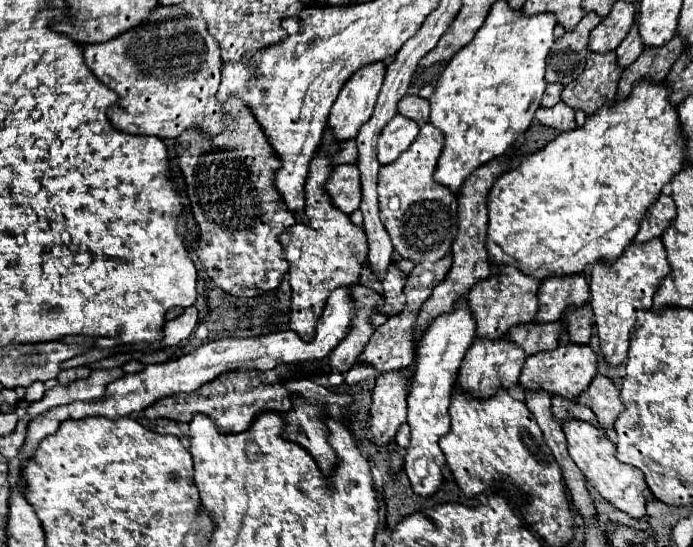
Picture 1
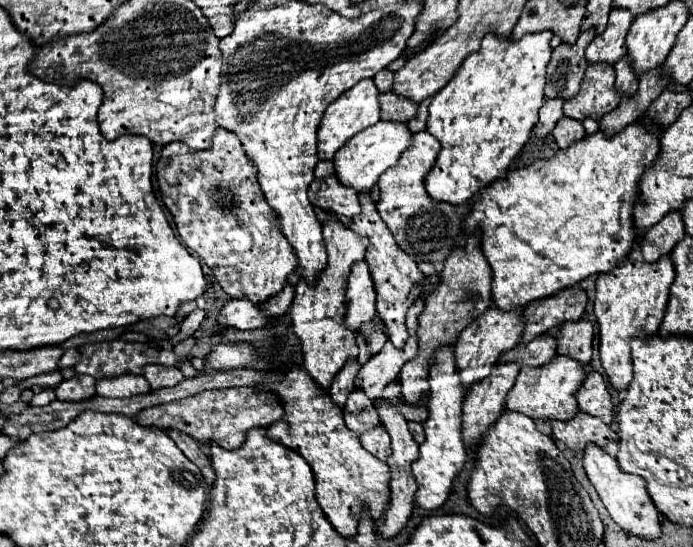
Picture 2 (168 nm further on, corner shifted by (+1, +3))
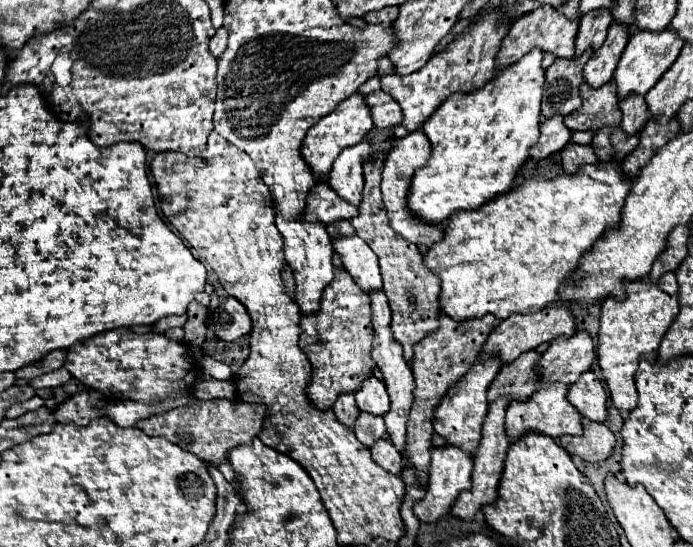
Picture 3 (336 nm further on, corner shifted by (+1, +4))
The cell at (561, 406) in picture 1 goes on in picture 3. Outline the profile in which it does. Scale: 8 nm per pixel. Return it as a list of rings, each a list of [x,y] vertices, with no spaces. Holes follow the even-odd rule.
[[[587,422],[581,436],[561,436],[559,444],[571,454],[587,462],[599,462],[611,456],[615,446],[615,434],[599,422]]]

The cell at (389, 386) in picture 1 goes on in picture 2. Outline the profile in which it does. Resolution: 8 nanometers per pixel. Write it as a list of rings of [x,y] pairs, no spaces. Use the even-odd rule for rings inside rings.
[[[375,427],[371,431],[365,431],[361,435],[361,443],[369,453],[373,453],[381,461],[387,461],[387,457],[391,455],[391,439],[383,427]]]

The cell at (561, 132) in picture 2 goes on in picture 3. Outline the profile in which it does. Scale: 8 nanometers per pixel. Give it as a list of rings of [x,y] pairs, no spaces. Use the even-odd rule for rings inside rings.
[[[567,142],[563,146],[563,150],[561,150],[561,162],[563,162],[563,170],[571,174],[573,170],[577,170],[579,164],[593,164],[593,162],[597,162],[597,156],[595,156],[591,146],[581,146],[581,144]]]

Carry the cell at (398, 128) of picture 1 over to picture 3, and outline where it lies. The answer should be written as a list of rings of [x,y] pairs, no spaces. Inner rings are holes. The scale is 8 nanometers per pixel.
[[[381,132],[363,138],[355,146],[347,146],[337,160],[333,162],[333,168],[329,172],[329,186],[347,202],[359,204],[361,202],[361,190],[363,190],[363,164],[375,156],[373,150],[393,144],[395,138],[389,138]]]

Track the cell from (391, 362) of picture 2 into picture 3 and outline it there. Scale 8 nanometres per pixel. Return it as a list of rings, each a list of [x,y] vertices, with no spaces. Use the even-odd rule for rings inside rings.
[[[369,376],[365,378],[365,382],[361,384],[361,388],[355,392],[355,400],[359,410],[363,412],[371,412],[371,414],[385,414],[385,410],[389,410],[389,396],[385,390],[383,380]]]

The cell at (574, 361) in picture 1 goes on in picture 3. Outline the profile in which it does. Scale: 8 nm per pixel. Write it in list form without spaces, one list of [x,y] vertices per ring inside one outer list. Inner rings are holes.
[[[551,382],[543,384],[539,390],[535,390],[527,400],[511,400],[507,406],[505,416],[505,428],[511,442],[515,442],[521,434],[535,430],[547,436],[561,436],[561,434],[581,434],[581,414],[575,410],[575,406],[567,400],[569,386],[563,382]]]

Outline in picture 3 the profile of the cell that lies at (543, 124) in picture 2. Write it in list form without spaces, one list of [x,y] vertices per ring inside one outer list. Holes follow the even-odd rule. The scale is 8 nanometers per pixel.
[[[559,114],[545,118],[541,122],[541,136],[539,142],[531,148],[531,158],[547,158],[549,154],[561,150],[561,146],[565,146],[565,142],[569,142],[571,138],[571,130],[563,124],[563,118]]]

